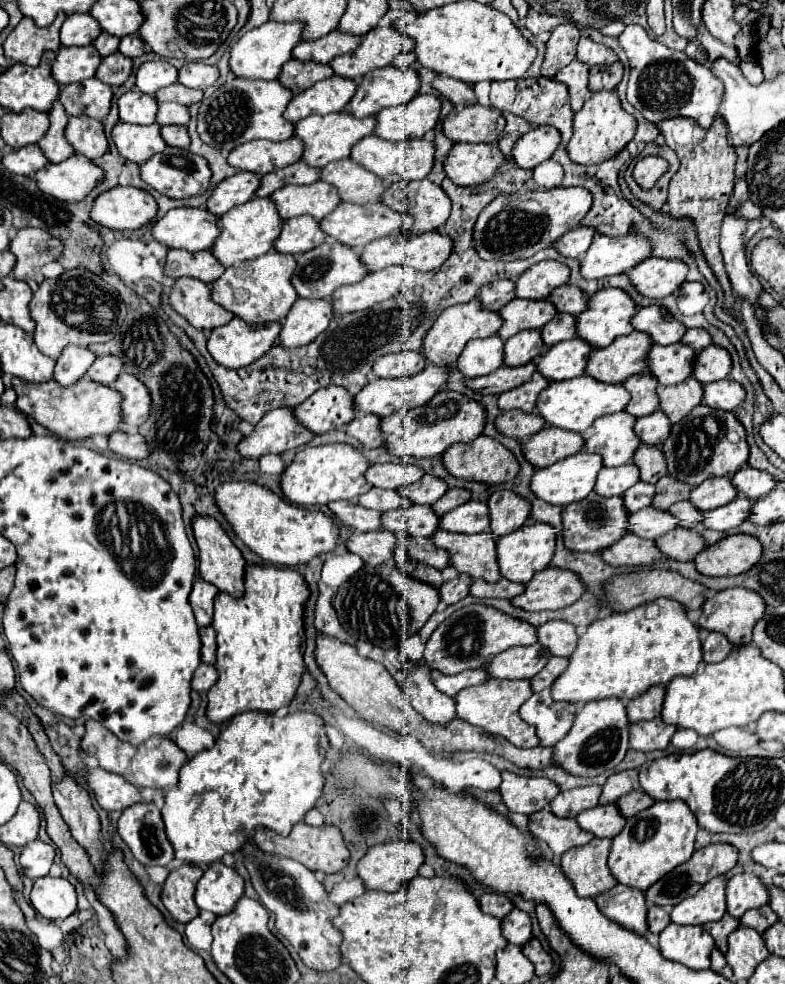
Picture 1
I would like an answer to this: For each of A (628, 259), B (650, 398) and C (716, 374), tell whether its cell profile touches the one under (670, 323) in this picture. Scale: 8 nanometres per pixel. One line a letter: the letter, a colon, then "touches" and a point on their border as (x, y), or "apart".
A: apart
B: apart
C: apart

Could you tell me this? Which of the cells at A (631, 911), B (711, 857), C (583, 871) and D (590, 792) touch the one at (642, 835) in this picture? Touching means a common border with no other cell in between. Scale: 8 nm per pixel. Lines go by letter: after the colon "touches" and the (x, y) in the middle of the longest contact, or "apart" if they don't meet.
A: touches (630, 887)
B: touches (669, 872)
C: touches (607, 863)
D: apart

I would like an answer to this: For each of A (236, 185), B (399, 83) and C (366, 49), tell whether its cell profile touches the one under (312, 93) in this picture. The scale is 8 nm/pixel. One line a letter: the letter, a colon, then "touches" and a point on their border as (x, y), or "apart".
A: apart
B: touches (353, 95)
C: touches (345, 77)

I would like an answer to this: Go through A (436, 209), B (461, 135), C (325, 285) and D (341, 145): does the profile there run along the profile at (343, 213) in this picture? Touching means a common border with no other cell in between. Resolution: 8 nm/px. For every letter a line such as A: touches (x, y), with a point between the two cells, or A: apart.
A: touches (398, 211)
B: apart
C: touches (344, 244)
D: apart

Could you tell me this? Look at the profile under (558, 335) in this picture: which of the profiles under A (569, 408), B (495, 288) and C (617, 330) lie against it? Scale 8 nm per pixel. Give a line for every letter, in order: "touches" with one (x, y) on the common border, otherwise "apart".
A: apart
B: apart
C: touches (576, 326)

